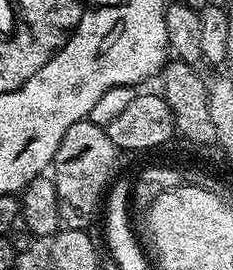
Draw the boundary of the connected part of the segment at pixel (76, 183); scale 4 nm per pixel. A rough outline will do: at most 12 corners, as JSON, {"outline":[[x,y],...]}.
{"outline":[[84,120],[53,177],[66,229],[92,229],[117,174],[113,140]]}

